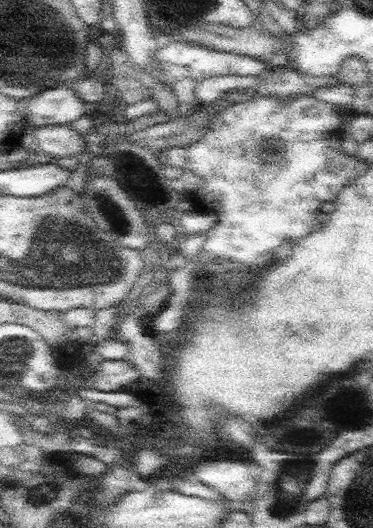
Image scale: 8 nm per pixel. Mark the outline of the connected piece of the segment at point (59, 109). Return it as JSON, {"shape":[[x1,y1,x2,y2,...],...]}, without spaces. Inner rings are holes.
{"shape":[[62,83,29,99,25,121,30,128,52,124,70,124,85,115,84,101,72,90,70,83]]}

